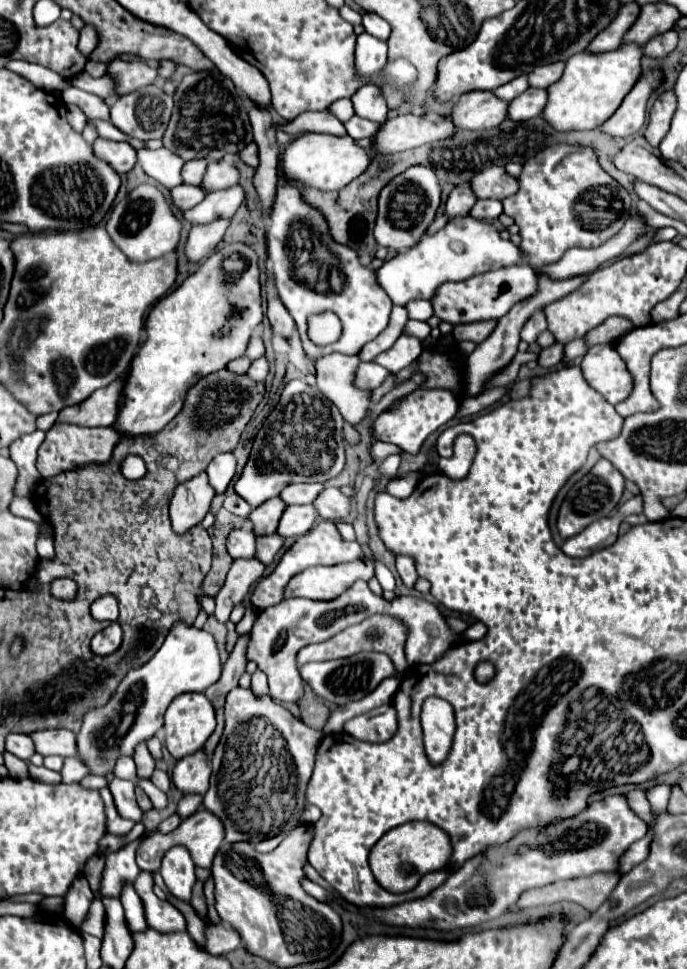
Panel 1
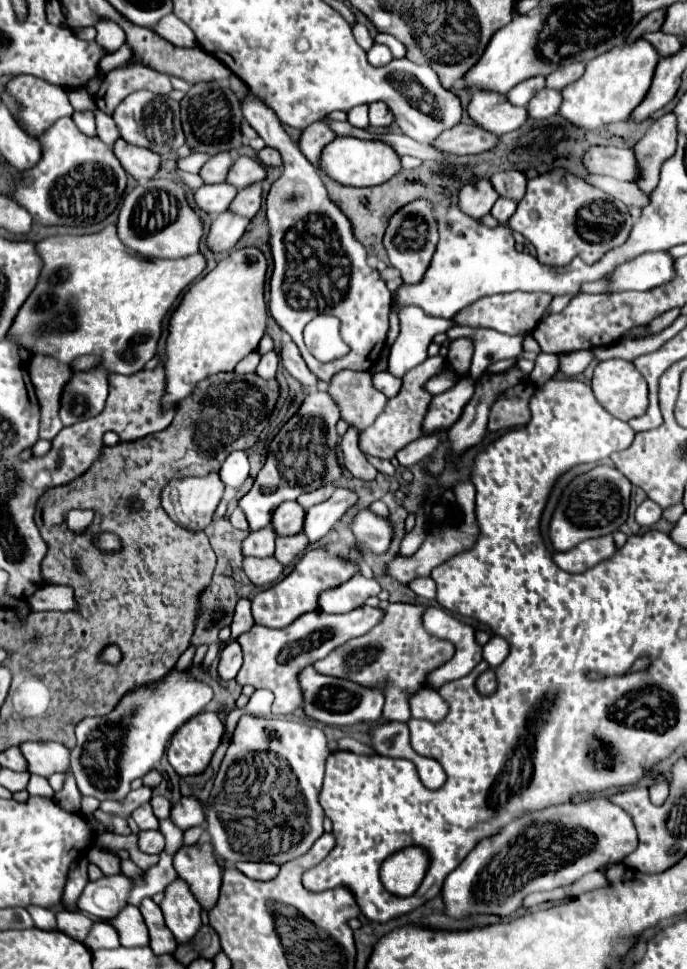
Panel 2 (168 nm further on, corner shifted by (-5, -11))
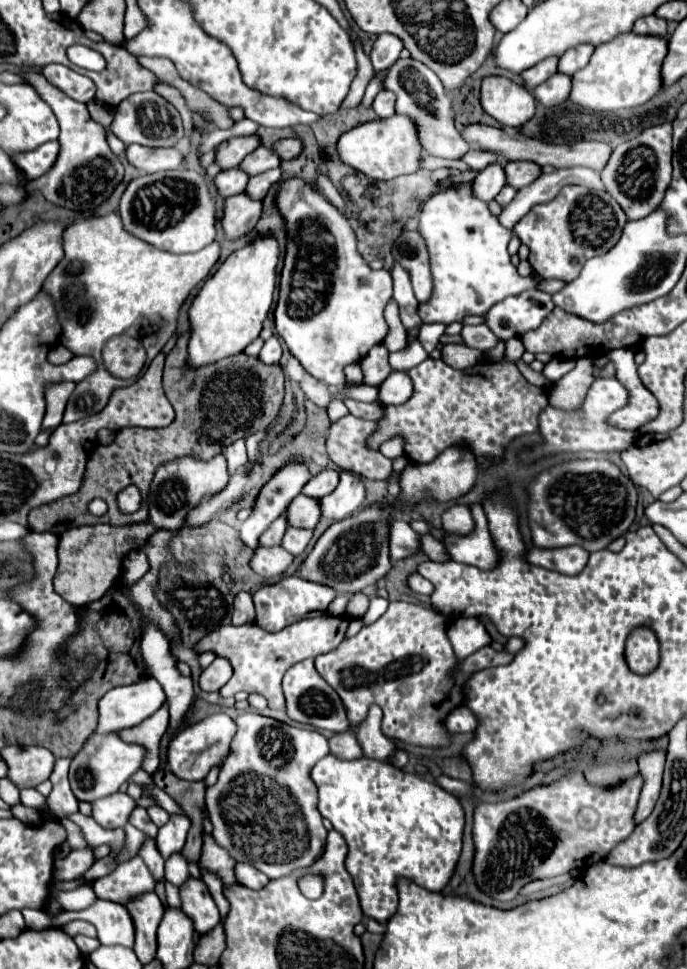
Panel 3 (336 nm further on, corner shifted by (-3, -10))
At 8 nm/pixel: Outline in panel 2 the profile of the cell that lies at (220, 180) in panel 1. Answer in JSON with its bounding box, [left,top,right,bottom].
[225,156,265,190]

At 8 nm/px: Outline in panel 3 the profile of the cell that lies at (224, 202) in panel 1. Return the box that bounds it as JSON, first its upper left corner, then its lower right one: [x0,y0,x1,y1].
[245,167,281,199]

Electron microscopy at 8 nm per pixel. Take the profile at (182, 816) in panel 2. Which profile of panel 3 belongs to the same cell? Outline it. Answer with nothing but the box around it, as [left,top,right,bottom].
[155,815,191,859]

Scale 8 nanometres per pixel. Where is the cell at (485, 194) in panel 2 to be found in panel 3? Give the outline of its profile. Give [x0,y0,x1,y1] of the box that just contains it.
[475,165,505,201]

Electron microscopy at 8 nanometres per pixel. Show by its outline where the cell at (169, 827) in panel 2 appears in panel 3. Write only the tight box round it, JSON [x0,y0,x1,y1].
[165,853,189,887]

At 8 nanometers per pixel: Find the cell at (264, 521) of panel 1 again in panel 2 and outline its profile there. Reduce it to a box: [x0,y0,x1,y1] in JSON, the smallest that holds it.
[271,502,305,536]

